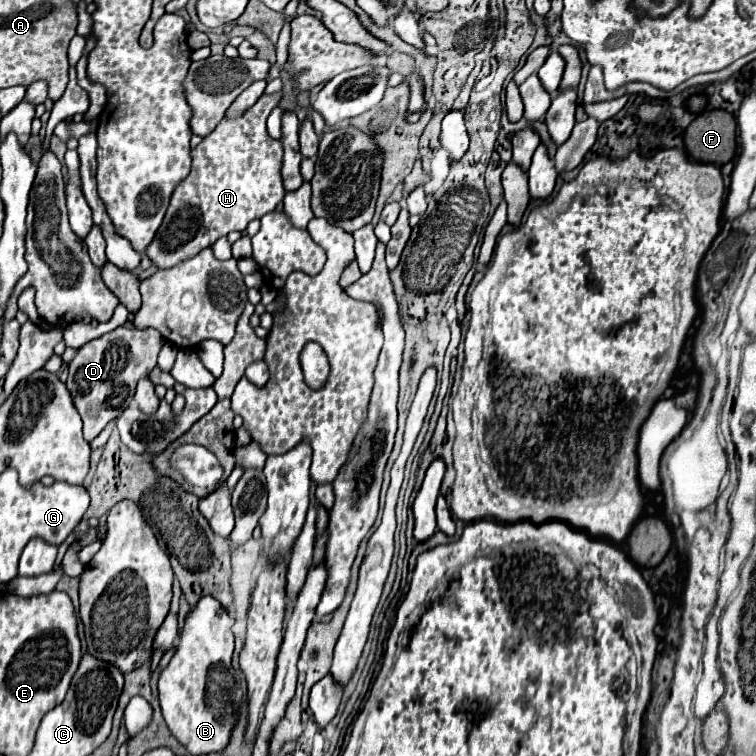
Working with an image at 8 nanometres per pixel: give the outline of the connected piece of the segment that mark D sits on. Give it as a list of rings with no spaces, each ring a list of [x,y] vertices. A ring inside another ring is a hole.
[[[115,328],[97,340],[87,342],[69,364],[67,388],[83,418],[83,434],[91,442],[109,420],[117,418],[133,400],[135,386],[157,366],[163,336],[155,328]]]

